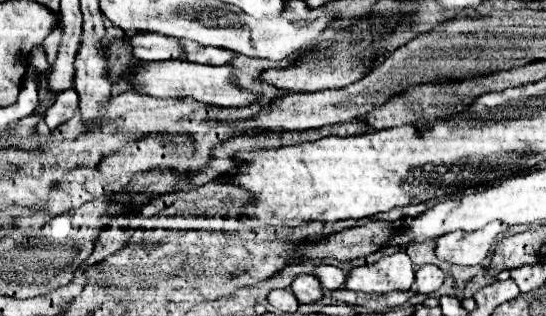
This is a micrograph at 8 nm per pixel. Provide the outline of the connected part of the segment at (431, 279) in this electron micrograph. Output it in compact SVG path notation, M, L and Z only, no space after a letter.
M424 264L416 270L416 292L422 294L430 294L434 290L438 290L444 282L444 272L440 266L436 264Z

